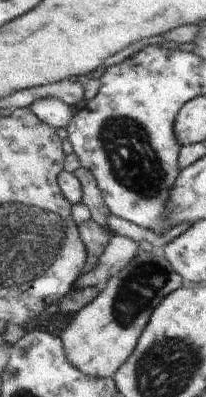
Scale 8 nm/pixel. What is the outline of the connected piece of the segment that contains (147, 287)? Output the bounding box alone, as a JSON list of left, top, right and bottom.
[60,247,187,378]

